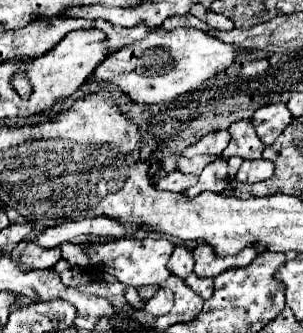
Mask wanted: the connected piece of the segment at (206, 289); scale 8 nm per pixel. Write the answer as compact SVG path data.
M192 273L192 277L188 277L186 285L188 285L194 293L198 293L202 299L210 299L212 293L214 293L214 281L212 281L212 279L200 279L200 277L196 277L194 273Z

